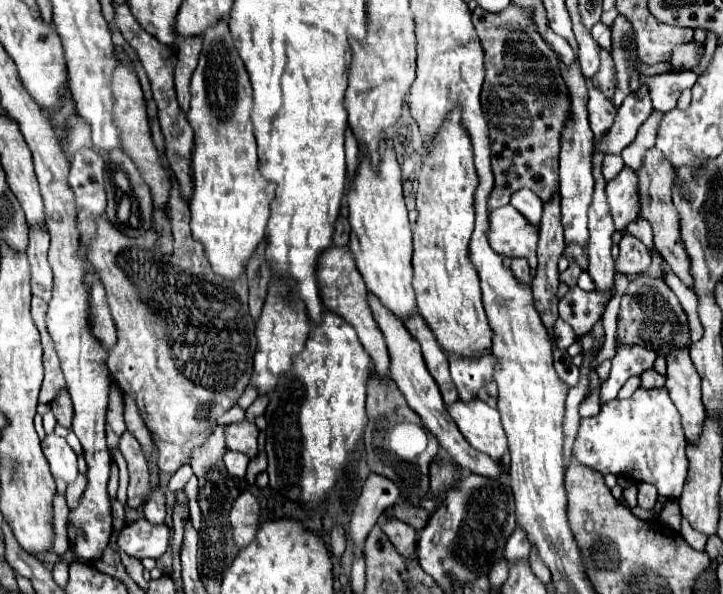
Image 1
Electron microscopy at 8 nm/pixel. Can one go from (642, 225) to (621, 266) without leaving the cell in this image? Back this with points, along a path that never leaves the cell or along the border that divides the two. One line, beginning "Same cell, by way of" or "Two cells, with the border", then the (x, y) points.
Two cells, with the border (626, 230), (630, 231), (634, 236), (636, 236), (636, 238), (640, 242), (642, 242), (642, 244), (645, 244), (649, 249)

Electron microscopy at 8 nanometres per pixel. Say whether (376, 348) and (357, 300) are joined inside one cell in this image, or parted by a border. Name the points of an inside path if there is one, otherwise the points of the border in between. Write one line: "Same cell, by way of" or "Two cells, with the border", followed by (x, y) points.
Same cell, by way of (356, 320), (357, 307)

